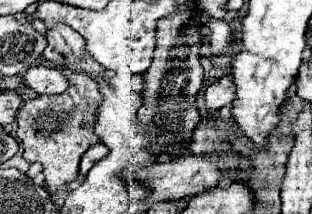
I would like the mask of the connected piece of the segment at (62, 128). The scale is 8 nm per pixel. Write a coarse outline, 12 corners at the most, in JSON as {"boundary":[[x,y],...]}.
{"boundary":[[87,74],[17,112],[23,158],[55,192],[99,144],[103,96]]}

